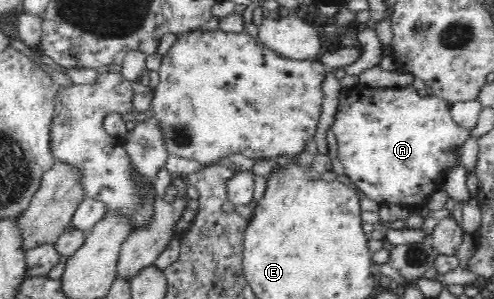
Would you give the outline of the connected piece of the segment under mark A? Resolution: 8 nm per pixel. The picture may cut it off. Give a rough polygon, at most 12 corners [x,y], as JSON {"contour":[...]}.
{"contour":[[414,88],[340,90],[348,182],[421,208],[470,131]]}

